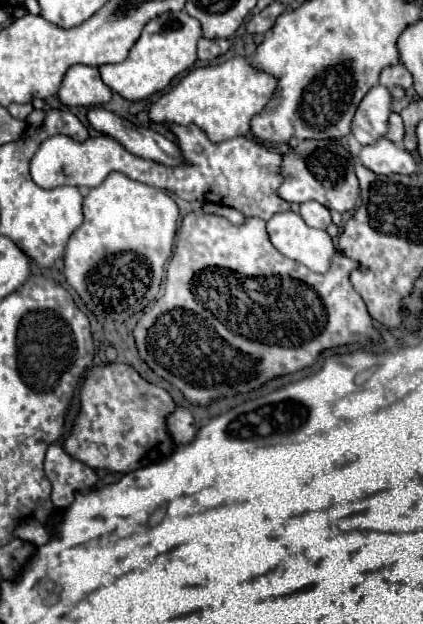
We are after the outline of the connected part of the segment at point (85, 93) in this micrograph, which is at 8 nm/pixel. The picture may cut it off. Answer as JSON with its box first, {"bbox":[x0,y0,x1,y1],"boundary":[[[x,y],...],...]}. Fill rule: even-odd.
{"bbox":[59,66,111,108],"boundary":[[[73,66],[67,70],[61,82],[59,100],[63,106],[93,108],[93,106],[109,102],[111,90],[103,84],[97,68]]]}

